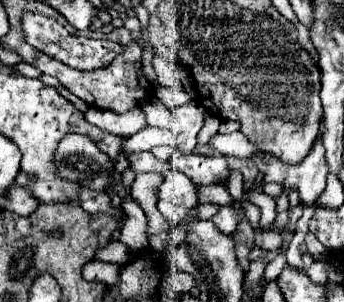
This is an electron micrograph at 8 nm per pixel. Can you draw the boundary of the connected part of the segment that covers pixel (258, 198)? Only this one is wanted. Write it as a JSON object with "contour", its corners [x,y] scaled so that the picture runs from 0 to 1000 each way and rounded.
{"contour":[[[727,626],[727,632],[715,639],[715,659],[721,659],[727,672],[738,672],[738,679],[756,685],[756,705],[762,705],[756,745],[791,752],[797,719],[802,719],[802,666],[797,666],[785,646],[773,646],[773,639],[750,632],[750,626]]]}

